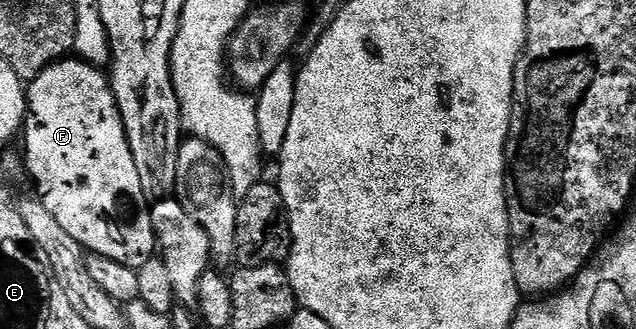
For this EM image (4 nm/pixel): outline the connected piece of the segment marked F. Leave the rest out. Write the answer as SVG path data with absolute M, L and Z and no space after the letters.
M71 60L55 62L26 86L27 115L21 130L25 173L35 180L35 193L46 210L73 239L77 239L77 243L83 245L88 254L113 259L137 271L157 253L151 206L141 189L140 176L133 163L129 139L108 74L88 61Z

